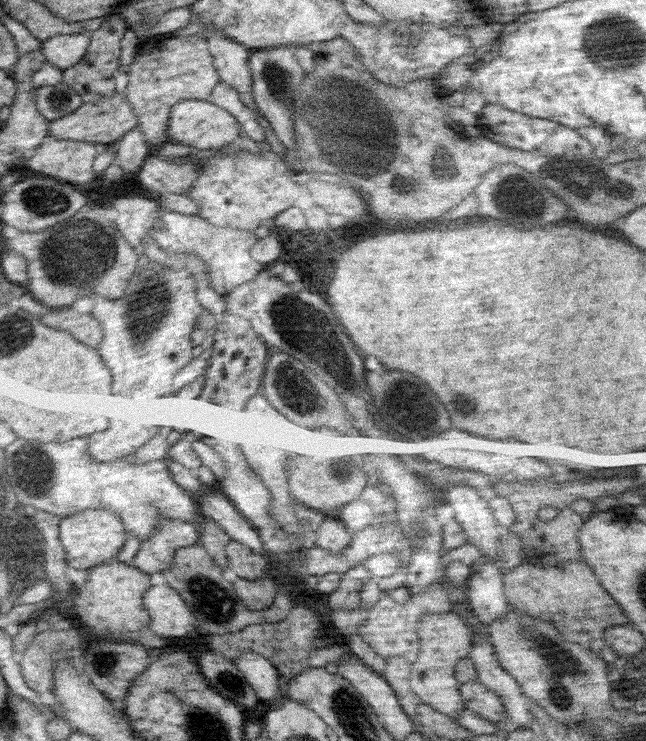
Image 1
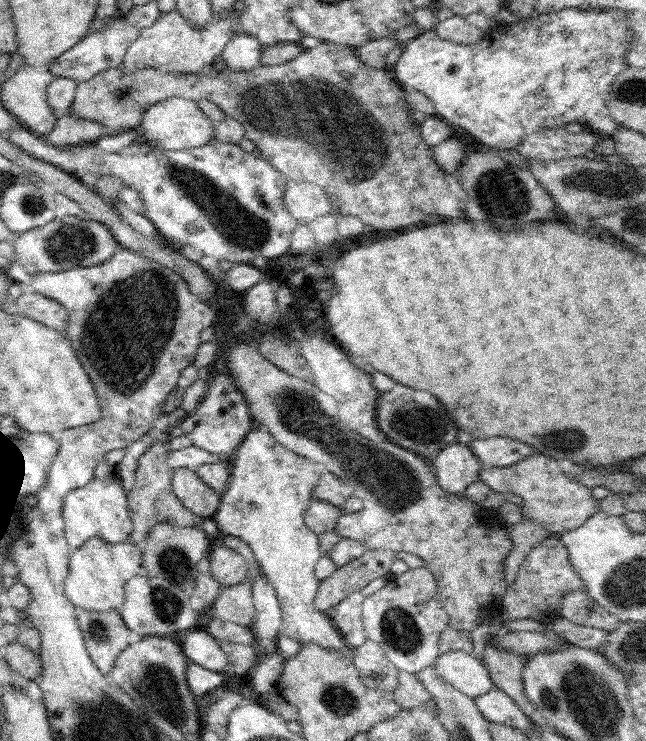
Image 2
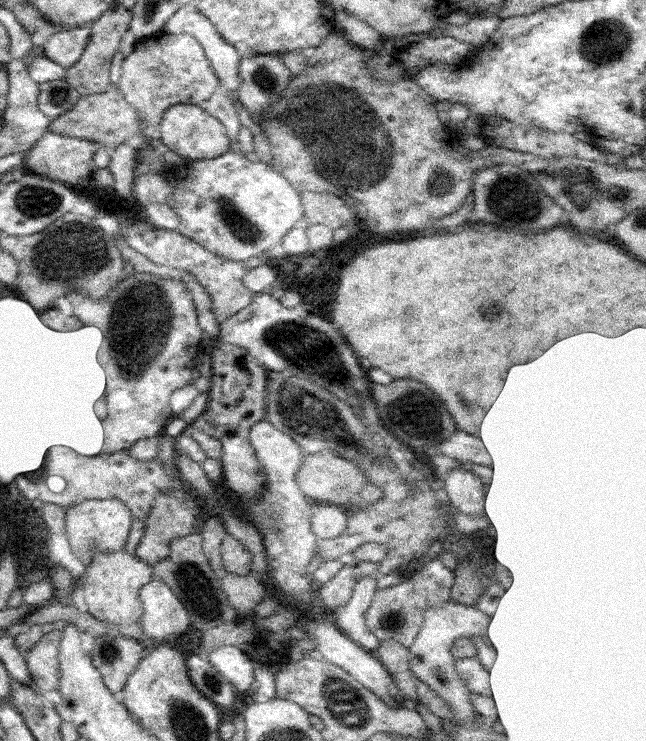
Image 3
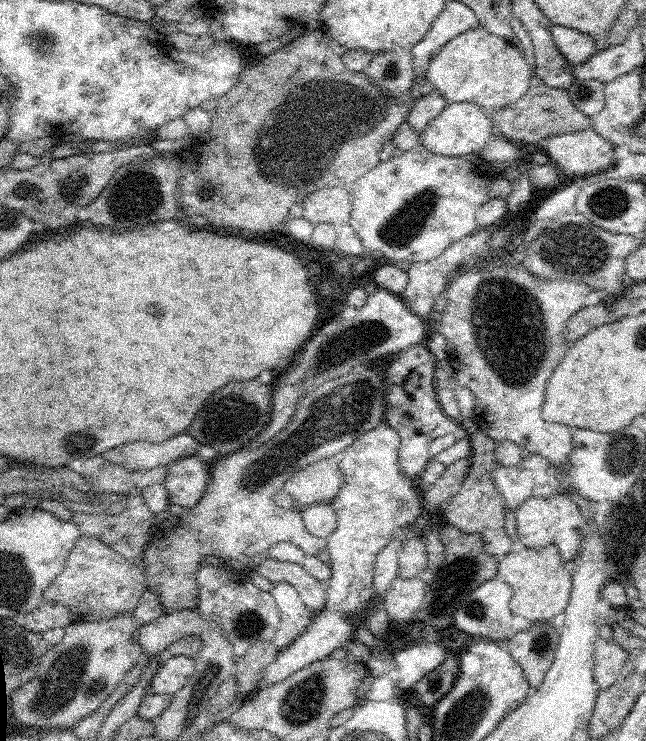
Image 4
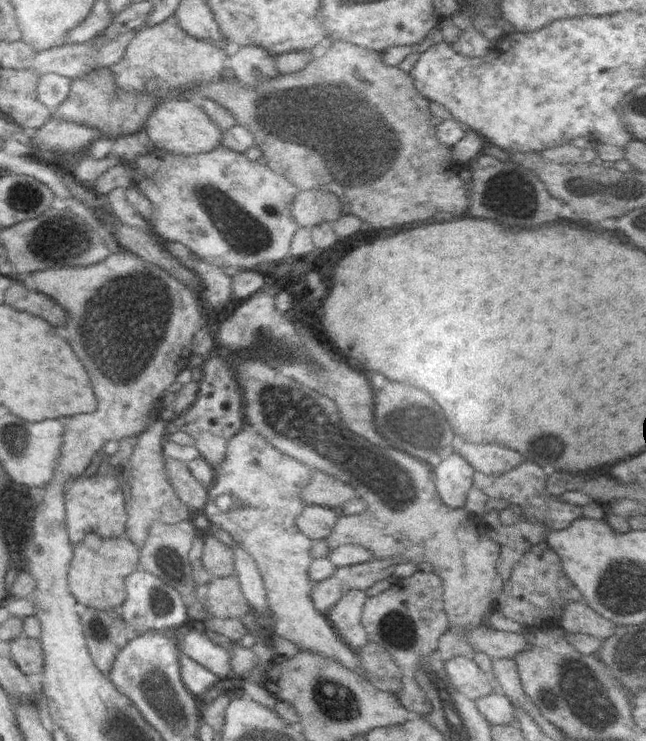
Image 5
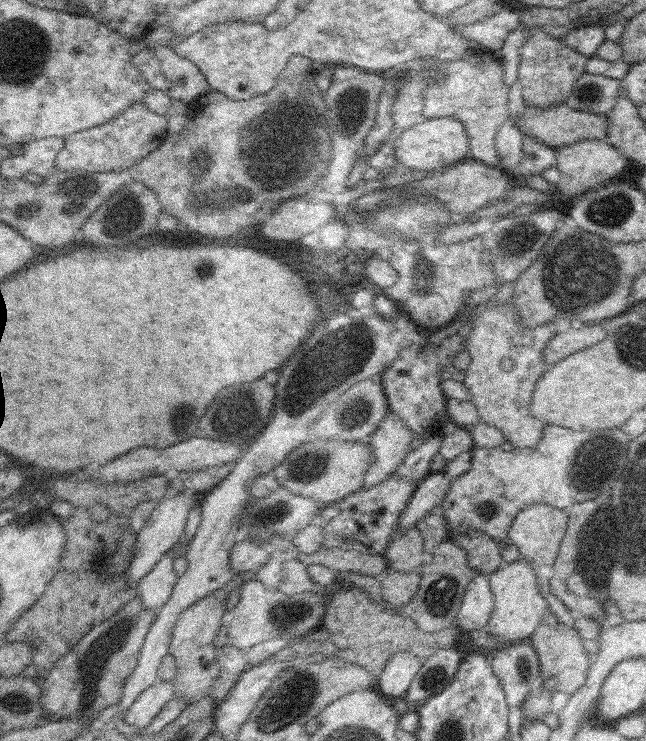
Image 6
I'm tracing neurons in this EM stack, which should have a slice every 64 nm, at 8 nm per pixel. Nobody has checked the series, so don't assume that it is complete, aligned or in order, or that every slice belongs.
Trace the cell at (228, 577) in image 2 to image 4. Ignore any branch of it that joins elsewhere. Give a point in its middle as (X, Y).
(412, 558)

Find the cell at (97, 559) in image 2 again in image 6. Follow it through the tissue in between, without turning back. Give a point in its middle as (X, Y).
(517, 608)

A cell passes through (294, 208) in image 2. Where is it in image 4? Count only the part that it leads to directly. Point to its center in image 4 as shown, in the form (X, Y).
(331, 206)

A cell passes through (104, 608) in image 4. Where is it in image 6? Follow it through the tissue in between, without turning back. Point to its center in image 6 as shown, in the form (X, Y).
(69, 608)

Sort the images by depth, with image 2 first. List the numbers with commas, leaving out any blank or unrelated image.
2, 5, 4, 3, 1, 6

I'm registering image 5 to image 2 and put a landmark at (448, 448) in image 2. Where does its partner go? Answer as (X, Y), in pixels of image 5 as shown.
(446, 453)

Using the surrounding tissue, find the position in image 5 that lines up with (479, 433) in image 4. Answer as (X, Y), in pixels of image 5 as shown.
(157, 428)

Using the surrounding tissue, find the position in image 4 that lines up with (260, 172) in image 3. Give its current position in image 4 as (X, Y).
(385, 172)

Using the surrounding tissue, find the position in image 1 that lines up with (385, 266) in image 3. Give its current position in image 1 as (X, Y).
(379, 254)

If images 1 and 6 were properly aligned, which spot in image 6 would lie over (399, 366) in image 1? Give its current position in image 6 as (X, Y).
(244, 378)

